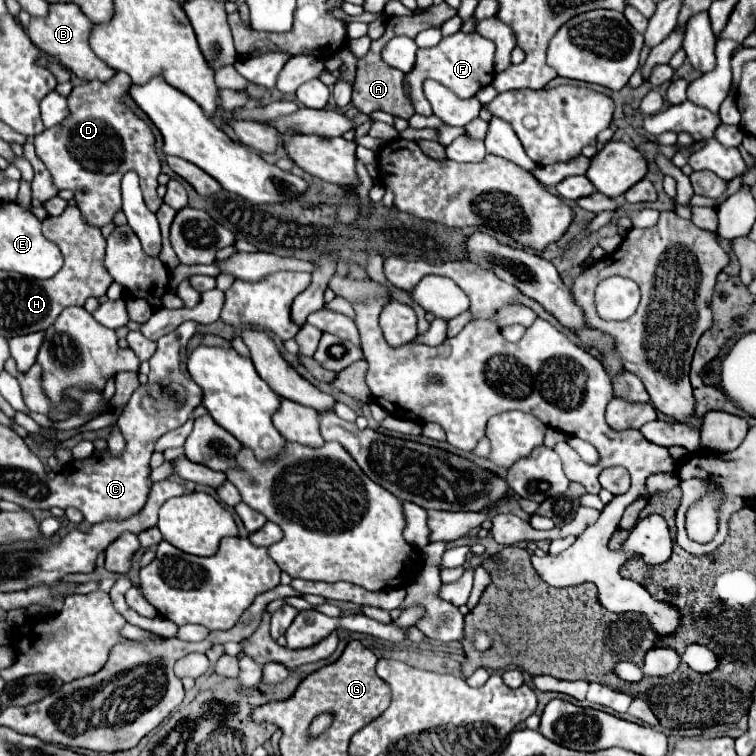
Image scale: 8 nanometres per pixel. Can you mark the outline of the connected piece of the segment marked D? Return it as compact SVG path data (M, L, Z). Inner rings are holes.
M116 72L108 82L92 80L76 86L67 97L72 116L64 120L64 124L34 136L36 156L52 174L54 186L58 190L74 192L74 200L84 222L94 228L110 224L114 214L120 210L120 180L128 170L142 174L146 206L156 212L162 204L162 198L156 196L156 178L162 170L162 162L156 152L156 136L152 126L136 116L122 100L128 96L130 86L132 80L126 72Z

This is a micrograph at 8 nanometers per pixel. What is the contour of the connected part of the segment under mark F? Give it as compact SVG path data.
M460 30L460 32L452 34L452 36L442 38L432 48L420 48L416 58L418 58L418 62L406 74L406 80L410 84L414 110L418 114L422 114L422 116L432 116L432 106L430 106L430 102L424 96L424 90L422 90L422 84L424 84L426 78L432 78L432 80L440 82L442 86L452 90L458 98L472 98L482 86L488 86L492 82L492 76L494 76L494 68L492 68L494 44L490 40L486 40L486 38L480 38L478 32L466 34L466 32Z

